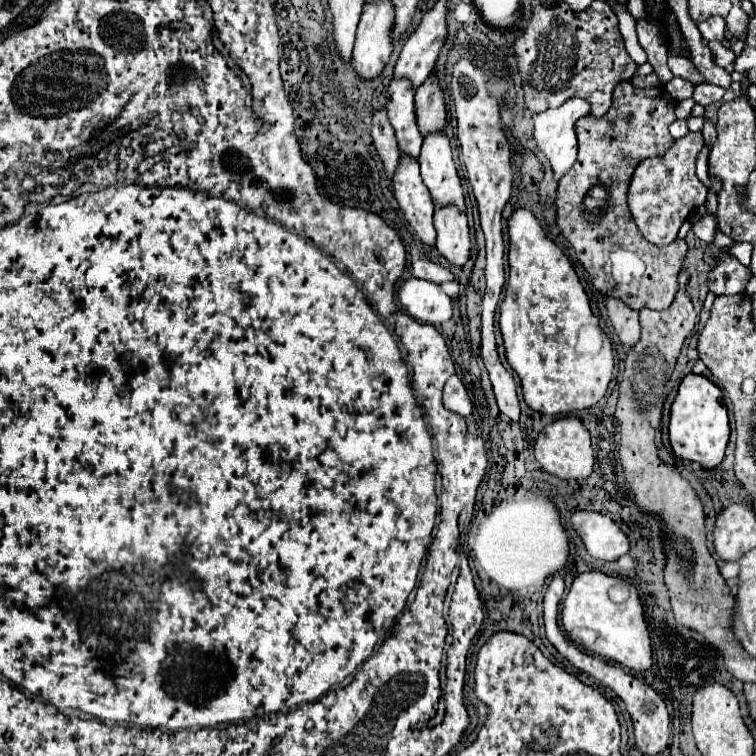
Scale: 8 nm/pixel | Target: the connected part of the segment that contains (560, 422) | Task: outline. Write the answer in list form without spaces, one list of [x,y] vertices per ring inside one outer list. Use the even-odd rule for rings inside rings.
[[[563,417],[549,423],[535,443],[535,459],[543,467],[543,471],[557,475],[559,479],[585,479],[591,475],[595,457],[591,447],[591,437],[583,429],[581,421],[575,417]]]

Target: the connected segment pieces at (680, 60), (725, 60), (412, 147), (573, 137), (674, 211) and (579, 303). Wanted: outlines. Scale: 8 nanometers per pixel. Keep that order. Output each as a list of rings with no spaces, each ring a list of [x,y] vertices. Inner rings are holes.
[[[673,53],[669,54],[671,55],[668,56],[668,65],[674,76],[680,76],[693,85],[699,85],[706,82],[693,63],[685,57]]]
[[[709,41],[709,49],[711,49],[711,55],[713,55],[713,59],[715,59],[715,63],[717,65],[729,65],[729,63],[733,63],[735,61],[735,55],[733,55],[733,51],[731,49],[725,49],[719,41]]]
[[[391,79],[389,89],[387,89],[385,109],[395,129],[399,149],[411,157],[417,157],[421,151],[423,135],[419,133],[419,127],[417,127],[413,95],[415,91],[409,79]]]
[[[573,97],[555,109],[545,109],[535,115],[535,139],[547,155],[555,177],[563,177],[577,159],[577,119],[589,115],[589,103]]]
[[[689,133],[683,139],[677,139],[665,155],[645,159],[641,167],[637,167],[633,173],[629,187],[629,209],[641,235],[657,247],[673,243],[677,239],[679,227],[687,221],[691,213],[697,211],[699,205],[705,203],[707,189],[695,177],[695,159],[701,147],[703,137],[699,133]]]
[[[517,209],[509,219],[509,281],[501,303],[499,331],[503,337],[505,357],[521,379],[525,403],[539,413],[559,415],[597,405],[613,379],[613,349],[607,335],[599,329],[589,299],[563,251],[543,233],[535,215]]]

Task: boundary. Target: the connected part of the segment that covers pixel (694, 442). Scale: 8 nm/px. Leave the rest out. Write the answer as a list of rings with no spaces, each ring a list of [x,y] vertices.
[[[687,375],[677,391],[669,415],[669,441],[673,453],[687,461],[697,461],[705,469],[717,467],[725,457],[725,447],[729,441],[729,419],[727,407],[723,405],[723,393],[703,375]]]

